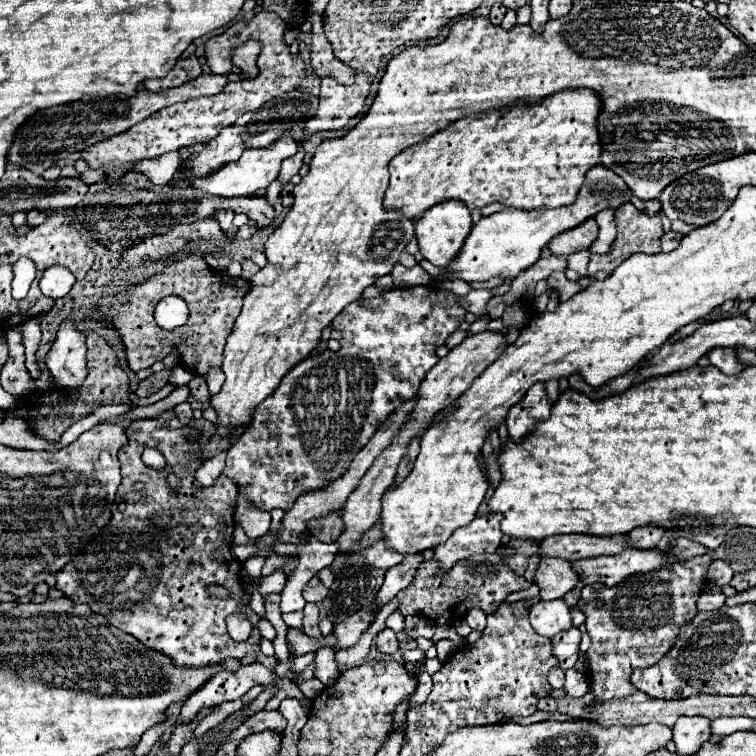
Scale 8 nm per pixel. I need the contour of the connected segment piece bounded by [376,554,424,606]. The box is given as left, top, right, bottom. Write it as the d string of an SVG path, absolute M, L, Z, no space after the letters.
M408 554L402 564L390 568L390 570L386 572L384 584L382 584L382 588L380 588L380 592L378 592L378 598L376 598L378 606L384 606L384 604L390 602L400 590L404 590L404 588L414 580L416 570L418 570L418 566L420 566L422 562L424 562L424 558L422 558L420 554Z

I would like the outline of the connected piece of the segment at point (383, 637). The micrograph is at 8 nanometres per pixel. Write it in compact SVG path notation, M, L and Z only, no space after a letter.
M382 630L378 636L376 636L376 648L384 654L396 654L398 652L398 640L396 640L396 634L392 630Z

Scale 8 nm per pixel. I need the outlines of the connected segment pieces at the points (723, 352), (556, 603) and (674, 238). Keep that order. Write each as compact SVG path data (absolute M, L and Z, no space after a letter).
M714 348L708 354L712 366L716 366L722 374L738 374L744 366L738 362L736 352L732 348Z
M540 600L530 610L530 624L540 636L552 638L558 632L572 628L572 614L564 600L550 600L550 602Z
M666 232L664 236L662 236L662 242L660 242L660 248L662 248L662 252L672 252L678 244L680 244L680 240L682 240L684 236L682 234L678 234L678 232Z

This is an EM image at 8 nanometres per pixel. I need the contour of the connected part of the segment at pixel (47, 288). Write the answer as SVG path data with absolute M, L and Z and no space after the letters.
M56 264L56 266L50 266L50 268L42 274L40 290L42 290L46 296L58 300L58 298L64 298L64 296L70 292L70 288L74 286L74 282L76 282L74 274L72 274L66 266L58 266L58 264Z

